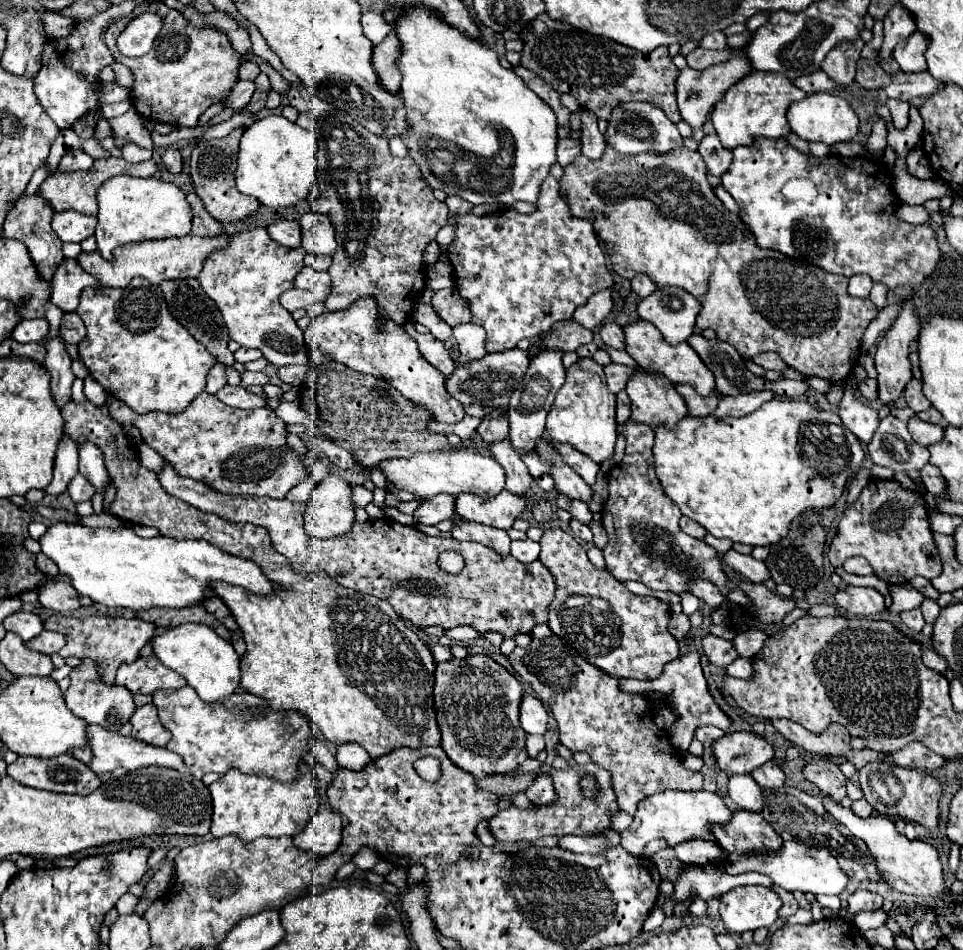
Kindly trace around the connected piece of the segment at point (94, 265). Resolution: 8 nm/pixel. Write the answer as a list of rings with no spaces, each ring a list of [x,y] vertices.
[[[222,233],[216,237],[196,237],[196,235],[184,235],[184,237],[168,237],[168,239],[144,239],[138,243],[128,243],[126,247],[120,247],[114,251],[114,259],[106,261],[100,251],[80,253],[76,261],[80,267],[94,275],[100,283],[100,287],[126,287],[132,277],[144,277],[150,281],[150,285],[158,285],[164,279],[186,279],[186,277],[198,277],[200,267],[204,259],[214,253],[226,249],[230,243],[230,235]]]

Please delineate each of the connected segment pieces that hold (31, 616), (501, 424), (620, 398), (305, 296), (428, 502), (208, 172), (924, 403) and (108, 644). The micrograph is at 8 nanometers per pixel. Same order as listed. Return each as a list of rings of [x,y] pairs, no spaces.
[[[18,611],[4,619],[4,627],[6,627],[6,631],[12,631],[18,637],[22,637],[22,641],[30,641],[32,637],[40,635],[42,621],[32,611]]]
[[[506,417],[484,419],[484,421],[478,425],[476,431],[478,431],[478,435],[480,435],[484,441],[488,441],[488,443],[506,439],[506,437],[508,437],[508,419],[506,419]]]
[[[620,391],[616,395],[616,421],[624,423],[630,419],[630,403],[628,403],[628,395],[624,395],[624,391]]]
[[[292,287],[292,289],[288,289],[286,293],[280,295],[280,303],[292,313],[296,309],[308,309],[314,303],[314,299],[312,299],[312,295],[308,291]]]
[[[434,495],[428,499],[420,499],[412,517],[416,523],[422,525],[438,525],[440,521],[452,519],[454,515],[452,503],[454,503],[454,495]]]
[[[234,129],[224,139],[214,141],[202,141],[196,143],[190,157],[190,177],[196,187],[196,195],[202,199],[206,211],[216,221],[240,221],[244,217],[250,217],[254,211],[258,211],[258,199],[252,199],[244,193],[240,193],[234,185],[234,171],[236,171],[236,151],[240,143],[240,135],[244,129]]]
[[[912,379],[906,389],[904,389],[904,397],[906,397],[906,403],[908,407],[914,411],[914,413],[920,413],[920,411],[926,411],[932,403],[928,403],[928,399],[924,397],[922,393],[922,381],[920,379]]]
[[[50,615],[44,619],[46,631],[58,631],[66,635],[66,645],[58,653],[60,657],[78,657],[78,659],[92,659],[98,665],[98,673],[104,683],[114,683],[114,675],[118,665],[134,663],[138,659],[140,649],[152,639],[154,625],[146,623],[138,617],[124,619],[124,617],[66,617],[66,615]]]

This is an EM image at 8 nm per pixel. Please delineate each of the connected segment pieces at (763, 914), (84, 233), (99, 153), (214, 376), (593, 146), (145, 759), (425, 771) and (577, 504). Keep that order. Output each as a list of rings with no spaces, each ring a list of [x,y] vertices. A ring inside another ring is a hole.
[[[736,887],[722,895],[720,915],[728,931],[744,933],[772,927],[782,901],[768,887]]]
[[[60,211],[52,217],[52,229],[64,243],[84,241],[86,237],[94,235],[94,227],[96,217],[82,215],[78,211]]]
[[[94,137],[92,139],[80,139],[80,147],[88,153],[88,155],[92,155],[94,159],[106,159],[106,157],[110,157],[110,151],[106,151]]]
[[[214,363],[214,367],[208,371],[208,377],[206,377],[206,391],[208,393],[216,393],[220,387],[226,385],[226,367],[222,363]]]
[[[580,111],[580,121],[582,121],[582,151],[584,155],[588,155],[590,159],[600,159],[606,143],[604,143],[604,135],[598,131],[596,125],[596,115],[592,115],[592,111]]]
[[[88,725],[86,727],[86,737],[88,737],[88,747],[92,751],[92,759],[88,763],[88,767],[96,773],[110,773],[116,767],[124,767],[126,771],[136,771],[140,767],[150,767],[150,765],[158,765],[158,767],[172,767],[180,773],[188,773],[188,769],[184,767],[184,761],[180,761],[178,755],[172,755],[172,751],[164,749],[164,747],[148,747],[146,743],[134,741],[132,737],[122,737],[120,733],[114,731],[104,731],[100,725]]]
[[[426,757],[424,761],[420,759],[420,761],[416,763],[416,771],[420,773],[420,777],[422,777],[422,779],[428,779],[428,781],[438,779],[438,777],[440,777],[440,769],[438,769],[438,765],[432,765],[432,767],[430,767],[428,763],[430,763],[430,761],[428,761],[428,757]],[[434,767],[436,767],[436,769],[434,769]]]
[[[558,495],[556,505],[560,509],[566,509],[572,515],[572,519],[576,519],[576,521],[580,521],[584,525],[590,525],[592,513],[590,513],[590,509],[588,509],[588,505],[584,501],[572,501],[572,499],[564,499],[564,495]]]

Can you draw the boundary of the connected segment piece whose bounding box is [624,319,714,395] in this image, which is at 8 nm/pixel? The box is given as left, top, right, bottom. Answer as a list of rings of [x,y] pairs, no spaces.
[[[636,321],[624,327],[624,343],[626,343],[626,353],[640,363],[640,367],[648,367],[650,371],[660,371],[662,375],[668,375],[672,383],[688,383],[692,385],[700,395],[708,395],[714,391],[714,379],[712,371],[704,367],[702,359],[696,355],[696,351],[688,343],[678,343],[678,345],[666,345],[664,337],[652,323],[646,321]]]

